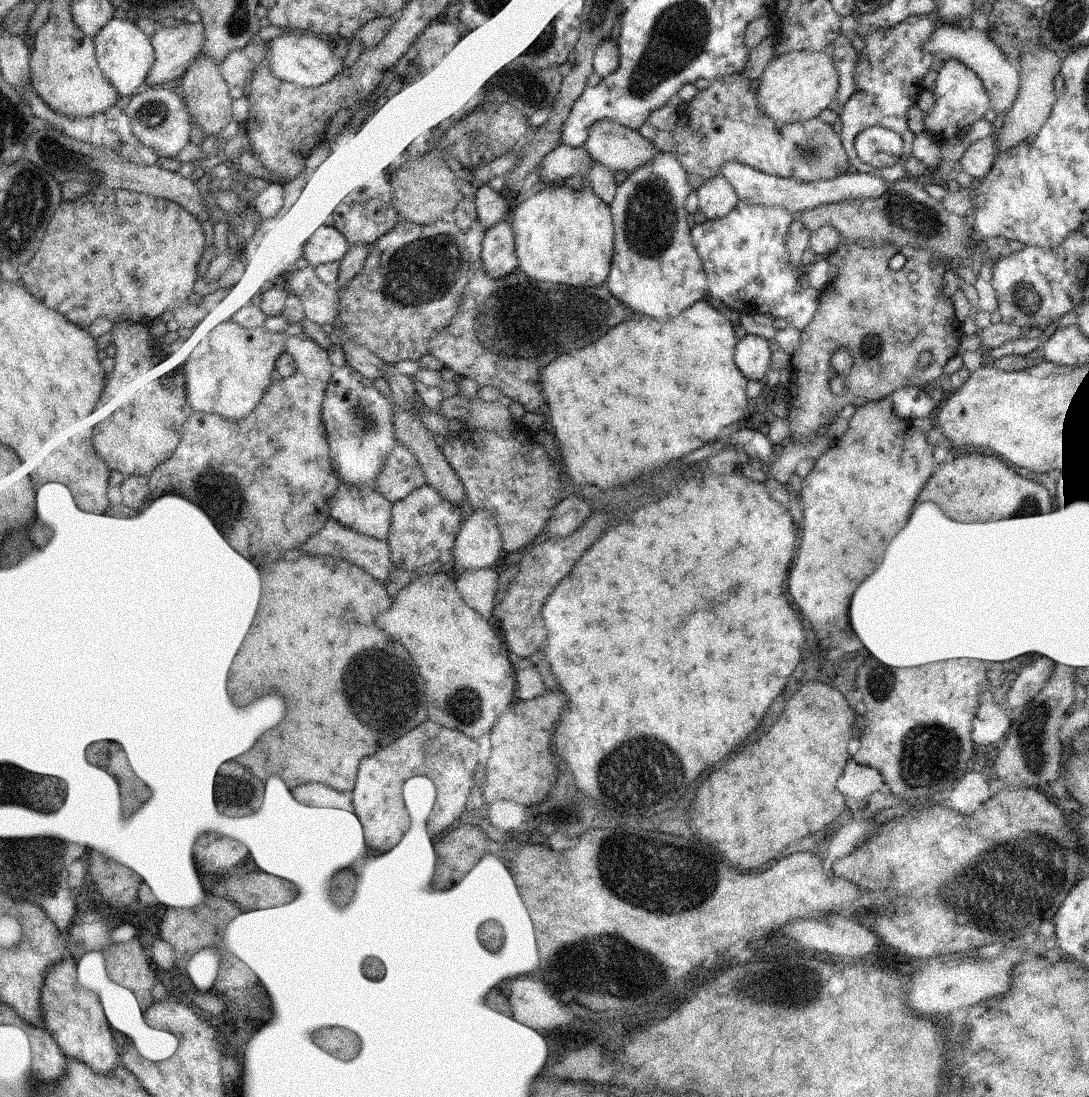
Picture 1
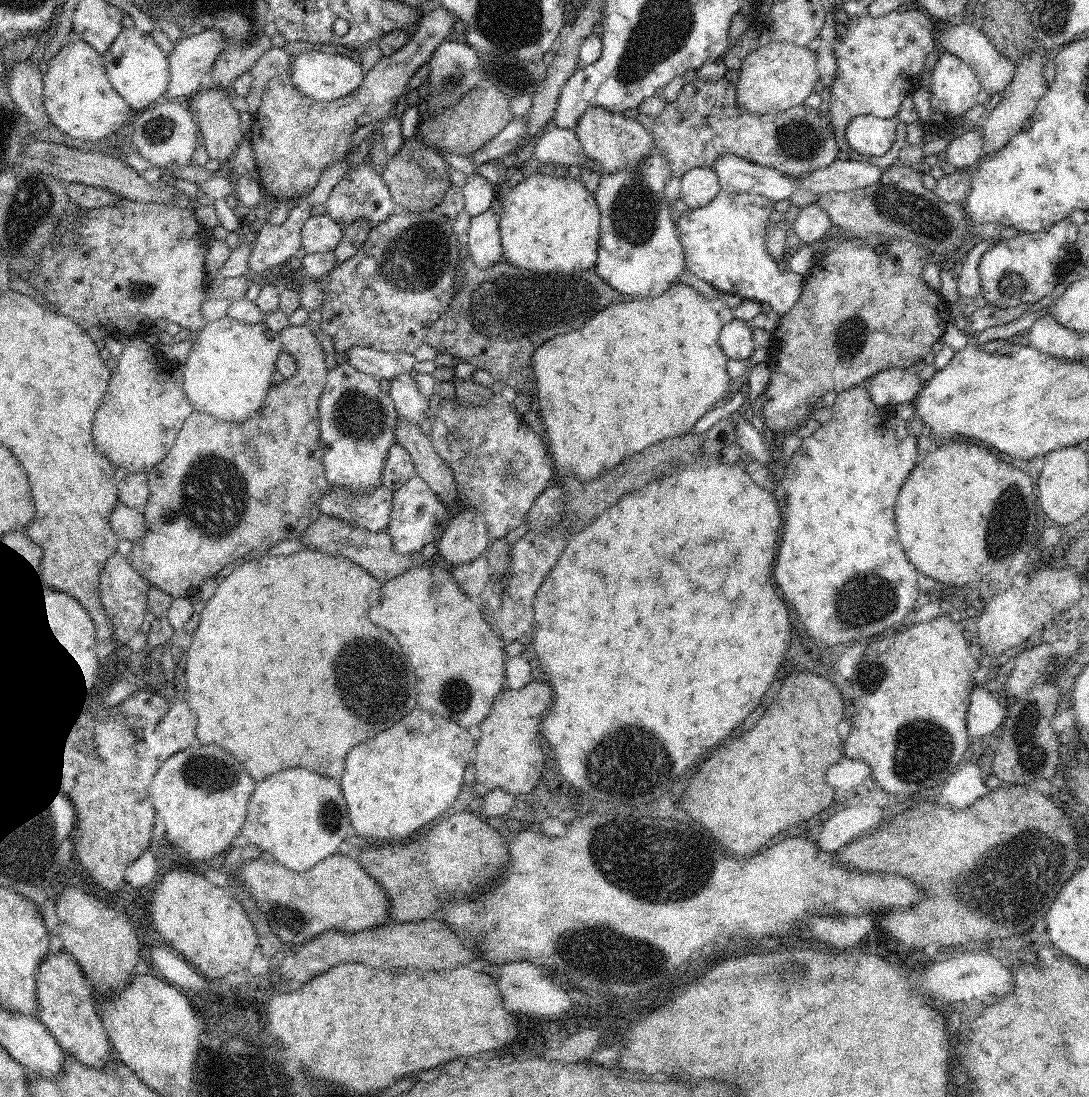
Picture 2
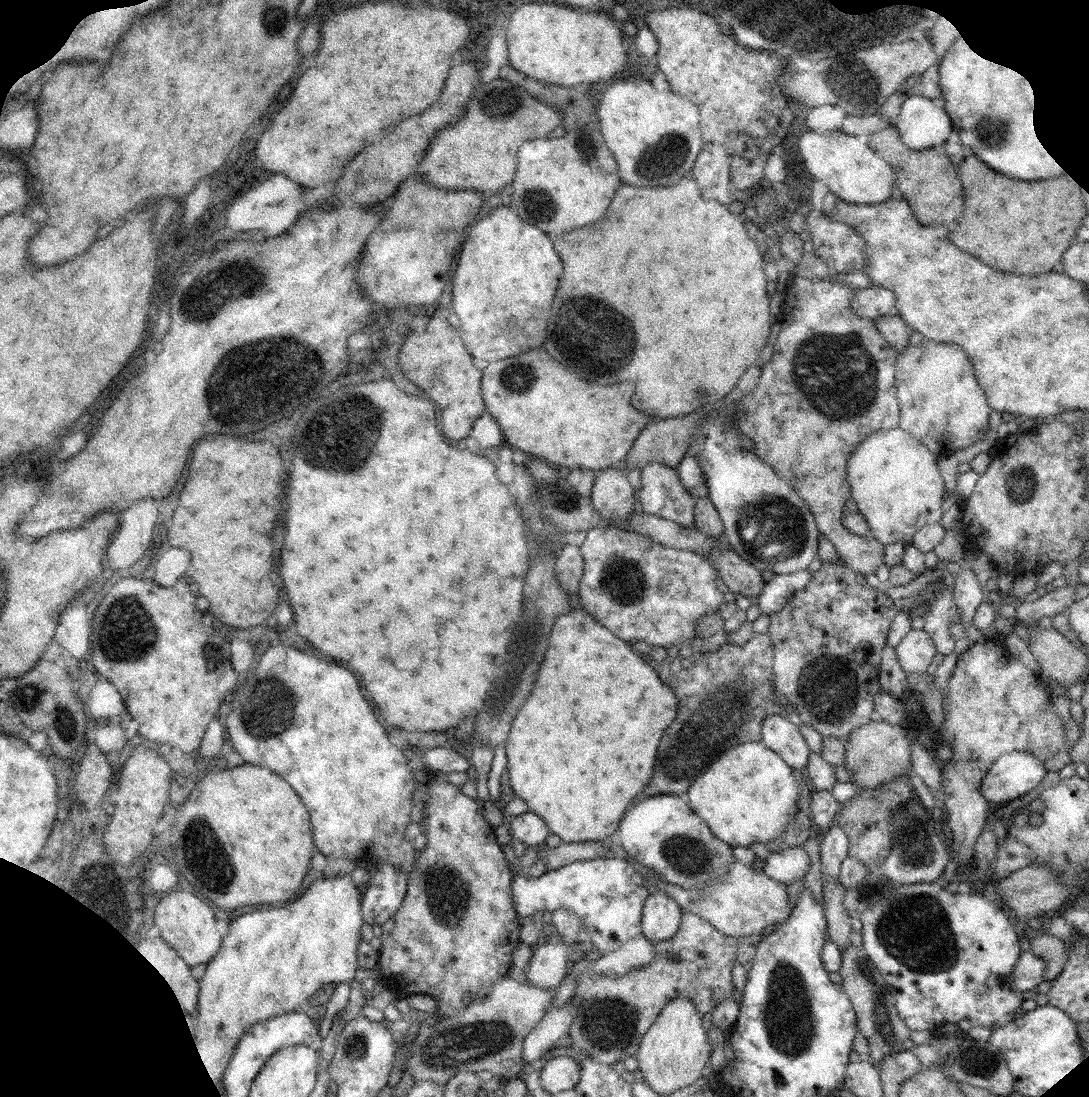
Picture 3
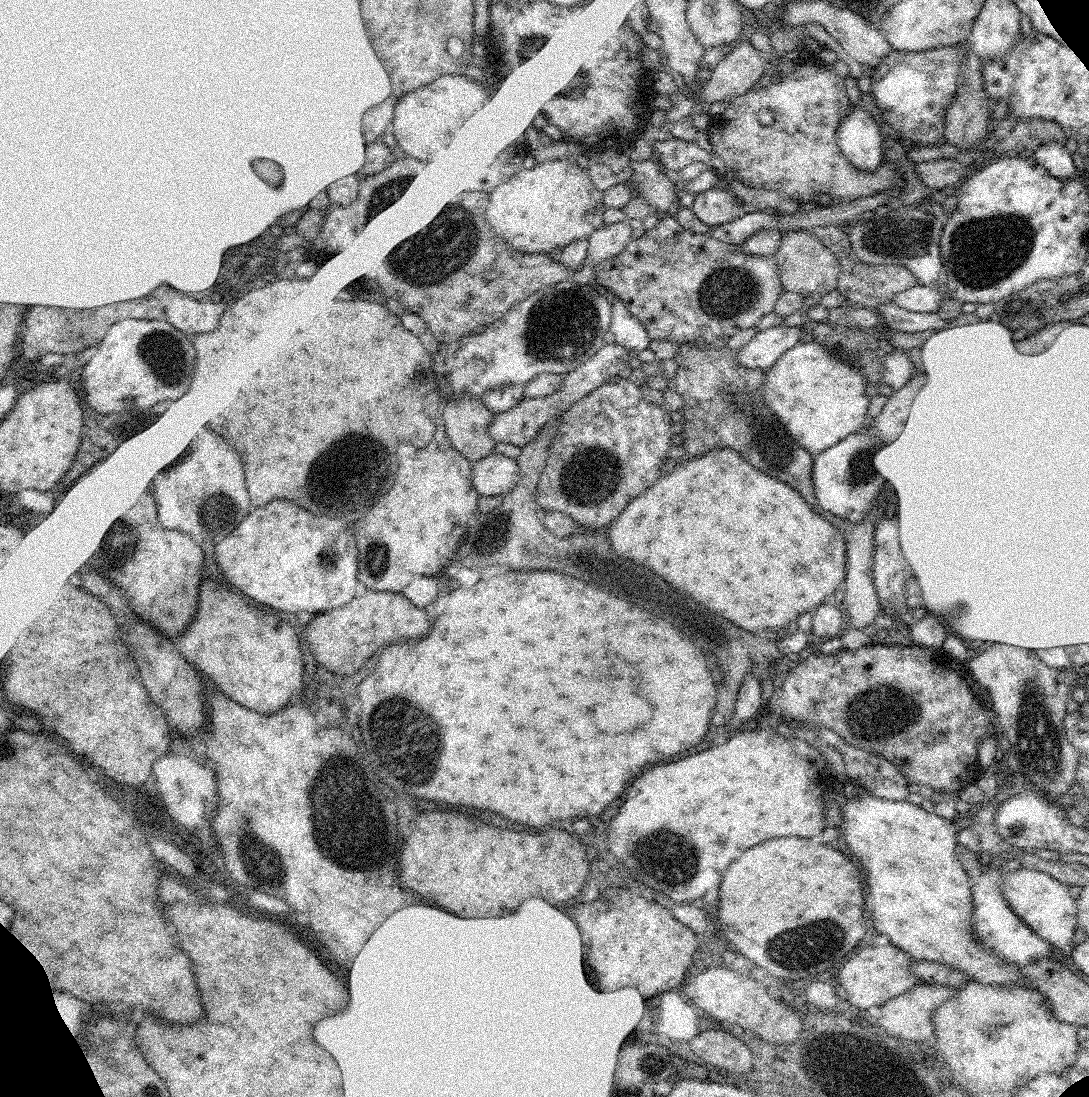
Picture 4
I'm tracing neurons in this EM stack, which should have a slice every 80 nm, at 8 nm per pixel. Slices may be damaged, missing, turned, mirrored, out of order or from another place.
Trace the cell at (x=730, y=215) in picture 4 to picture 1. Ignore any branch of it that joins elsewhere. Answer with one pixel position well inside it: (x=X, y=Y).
(x=325, y=245)

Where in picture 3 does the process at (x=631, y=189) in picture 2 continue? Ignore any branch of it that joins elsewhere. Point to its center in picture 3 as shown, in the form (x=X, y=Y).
(x=666, y=834)

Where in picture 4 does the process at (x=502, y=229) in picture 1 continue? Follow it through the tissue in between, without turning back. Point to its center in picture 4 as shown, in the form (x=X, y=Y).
(x=762, y=350)

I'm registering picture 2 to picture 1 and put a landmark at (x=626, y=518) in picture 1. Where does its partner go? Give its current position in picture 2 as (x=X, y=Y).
(x=612, y=501)

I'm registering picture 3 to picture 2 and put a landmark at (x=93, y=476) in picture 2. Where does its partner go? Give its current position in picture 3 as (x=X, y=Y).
(x=938, y=315)

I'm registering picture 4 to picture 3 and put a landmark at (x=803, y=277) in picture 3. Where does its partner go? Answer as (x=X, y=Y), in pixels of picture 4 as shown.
(x=308, y=241)

